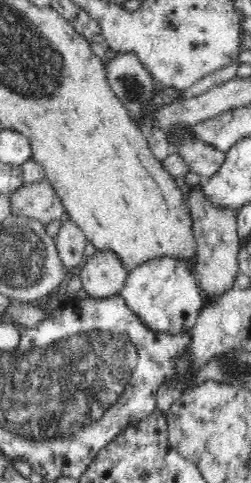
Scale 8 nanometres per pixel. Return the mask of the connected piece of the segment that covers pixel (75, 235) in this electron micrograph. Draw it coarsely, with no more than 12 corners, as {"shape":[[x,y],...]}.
{"shape":[[64,218],[55,237],[62,264],[80,267],[88,241],[72,219]]}

